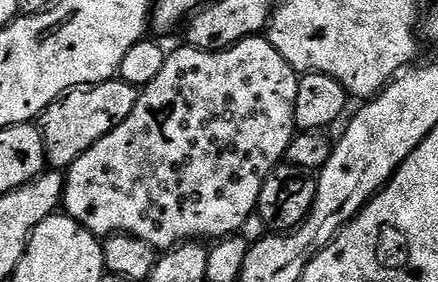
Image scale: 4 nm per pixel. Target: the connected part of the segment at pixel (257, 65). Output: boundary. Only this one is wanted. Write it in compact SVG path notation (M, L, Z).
M250 36L243 39L242 42L236 42L234 46L229 47L227 50L200 50L194 46L188 44L181 44L181 47L177 51L170 53L166 57L163 64L163 72L159 72L159 76L155 76L155 80L151 80L151 84L147 84L138 93L137 103L135 108L131 108L131 116L127 116L127 120L123 120L123 124L114 126L111 132L107 132L107 136L100 138L95 144L91 144L91 148L87 148L87 152L83 152L78 156L70 166L64 171L65 176L65 197L63 199L64 213L68 214L70 218L74 218L83 228L87 228L87 232L91 232L102 240L109 237L110 234L130 234L135 236L139 240L147 240L147 244L151 244L154 250L158 252L168 252L173 249L174 246L180 246L187 242L194 240L205 240L201 238L213 238L212 240L220 240L222 238L228 238L241 232L241 229L249 222L249 217L254 217L257 201L261 195L261 189L263 184L267 180L267 176L277 166L282 165L287 148L291 144L295 133L295 96L299 92L299 75L297 71L291 68L291 64L287 64L287 60L283 60L283 56L270 44L268 37L265 36Z

